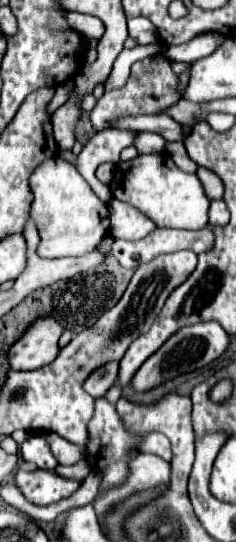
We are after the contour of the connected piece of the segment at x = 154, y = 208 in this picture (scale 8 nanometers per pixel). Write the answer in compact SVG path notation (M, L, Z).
M167 153L139 155L131 161L119 161L115 165L115 177L111 181L111 193L115 199L131 203L145 213L157 227L169 229L201 229L207 227L209 197L195 173L181 171Z

